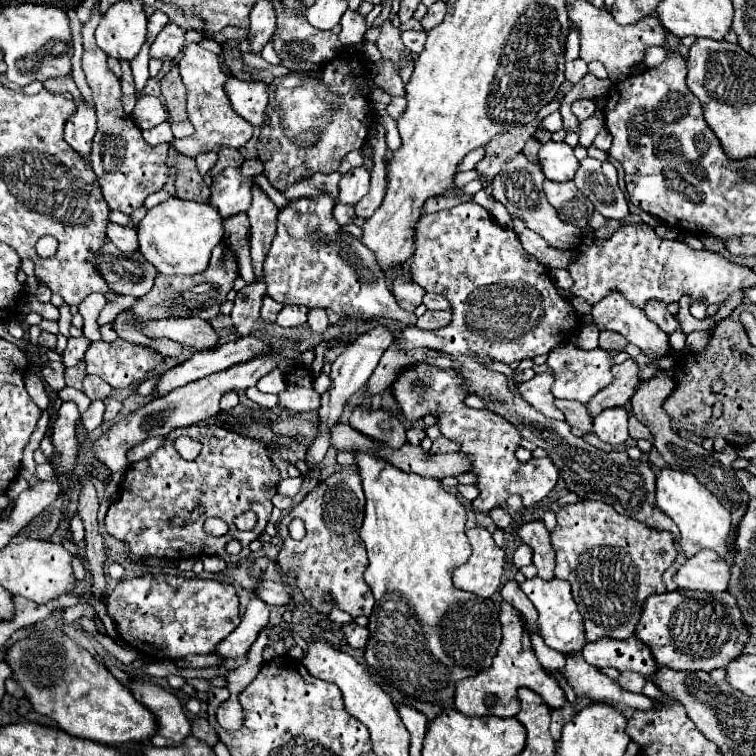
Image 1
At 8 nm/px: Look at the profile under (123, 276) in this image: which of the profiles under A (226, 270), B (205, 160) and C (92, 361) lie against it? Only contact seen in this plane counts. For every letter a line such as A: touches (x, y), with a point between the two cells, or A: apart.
A: touches (152, 285)
B: apart
C: apart

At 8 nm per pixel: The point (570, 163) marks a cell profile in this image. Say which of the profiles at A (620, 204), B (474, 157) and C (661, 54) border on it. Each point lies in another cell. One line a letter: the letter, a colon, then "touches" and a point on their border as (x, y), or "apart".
A: touches (576, 171)
B: apart
C: apart

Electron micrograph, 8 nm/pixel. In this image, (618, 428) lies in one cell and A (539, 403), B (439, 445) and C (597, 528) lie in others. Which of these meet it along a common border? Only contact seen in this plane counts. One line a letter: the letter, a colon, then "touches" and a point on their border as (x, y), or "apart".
A: apart
B: apart
C: apart

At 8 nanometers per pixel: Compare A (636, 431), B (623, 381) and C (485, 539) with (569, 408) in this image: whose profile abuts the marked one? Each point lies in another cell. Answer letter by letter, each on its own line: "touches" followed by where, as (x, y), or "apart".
A: apart
B: touches (588, 411)
C: apart

